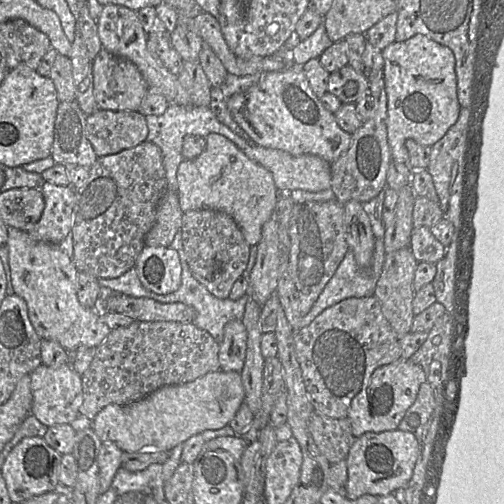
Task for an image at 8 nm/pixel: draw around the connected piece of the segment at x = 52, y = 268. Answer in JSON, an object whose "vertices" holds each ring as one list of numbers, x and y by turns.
{"vertices":[[10,227,6,247,13,293,26,302,29,320,42,340,56,341,66,352,75,353,80,347,96,348,107,338,112,330,102,320,102,314,80,304,77,298,79,271,72,257,59,245,36,240,27,231]]}

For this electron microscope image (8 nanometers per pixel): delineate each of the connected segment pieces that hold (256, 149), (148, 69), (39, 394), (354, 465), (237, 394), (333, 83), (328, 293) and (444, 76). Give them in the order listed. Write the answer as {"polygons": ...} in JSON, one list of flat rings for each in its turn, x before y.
{"polygons":[[[250,143,249,147,236,146,248,158,272,173,275,186,280,193,293,190,320,192,331,187,331,164,318,156,293,156,281,150]],[[108,4,103,7,97,19,97,25,103,49,133,62,149,84,149,88,153,88,156,92,162,94,169,105,192,106,190,95,180,84,178,75,172,74,148,50,148,35,139,20,137,11,121,5]],[[70,364,60,367,39,365,30,374,30,387,31,414,46,427,70,424,79,415,79,408,83,402,82,375,79,375]],[[397,428,364,433,356,438,345,459,348,473,345,496,356,500,363,495,393,494,411,479,419,452,418,440,411,432]],[[208,372,192,382,166,385,126,405,109,404,92,420,102,442,113,442,122,451,170,451,193,435,229,425,245,400,241,372]],[[346,65,330,74,327,92,335,95,342,104,356,103,368,90,368,86,367,74]],[[348,249,309,313,299,321,297,329,308,326,325,309,344,299,374,295,377,279,376,275,370,275,357,266,353,252]],[[413,37,389,44,382,51,383,79,387,94,387,140,394,161,408,164,408,139,433,146,456,123,461,106,457,97,455,56,452,50,429,37]]]}

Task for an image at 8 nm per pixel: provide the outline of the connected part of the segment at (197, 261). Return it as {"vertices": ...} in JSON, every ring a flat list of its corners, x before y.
{"vertices":[[190,210,183,215,181,234,184,252,194,278,215,297,228,298,233,284,246,273,252,251,235,220,218,210]]}

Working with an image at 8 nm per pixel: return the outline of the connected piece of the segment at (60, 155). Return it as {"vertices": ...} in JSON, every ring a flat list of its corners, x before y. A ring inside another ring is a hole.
{"vertices":[[77,100,59,103,51,151,55,164,90,168,97,160,86,134,86,119]]}

